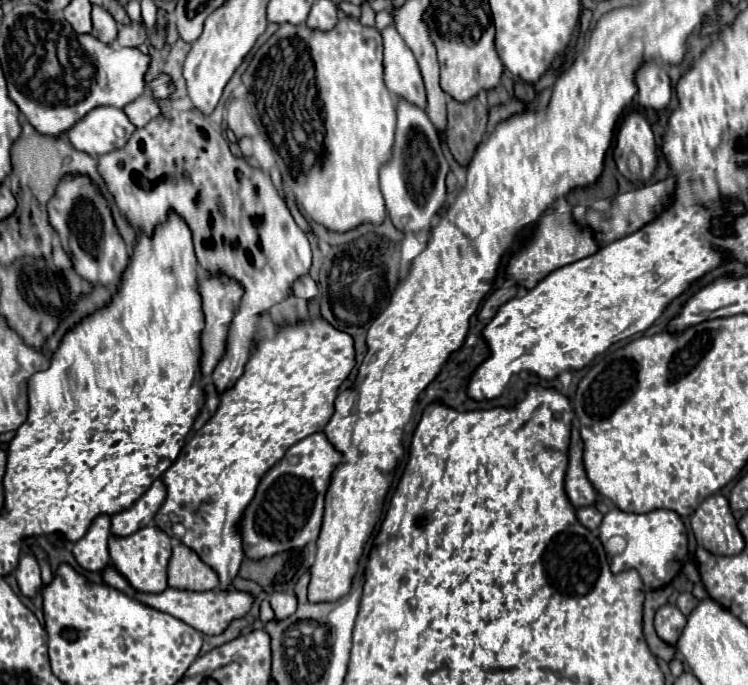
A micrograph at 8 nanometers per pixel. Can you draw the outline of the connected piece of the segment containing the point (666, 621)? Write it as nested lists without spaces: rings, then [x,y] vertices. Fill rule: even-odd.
[[[663,605],[655,613],[655,631],[665,643],[677,643],[683,627],[687,623],[687,617],[675,607],[675,605]]]

